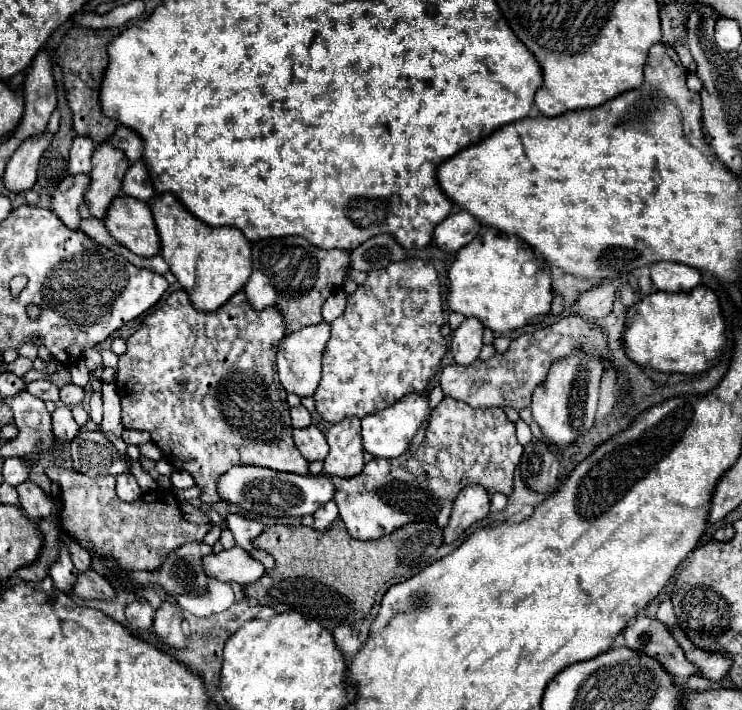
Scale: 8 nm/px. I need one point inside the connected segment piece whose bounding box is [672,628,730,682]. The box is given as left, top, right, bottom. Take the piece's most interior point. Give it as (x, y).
(714, 666)

